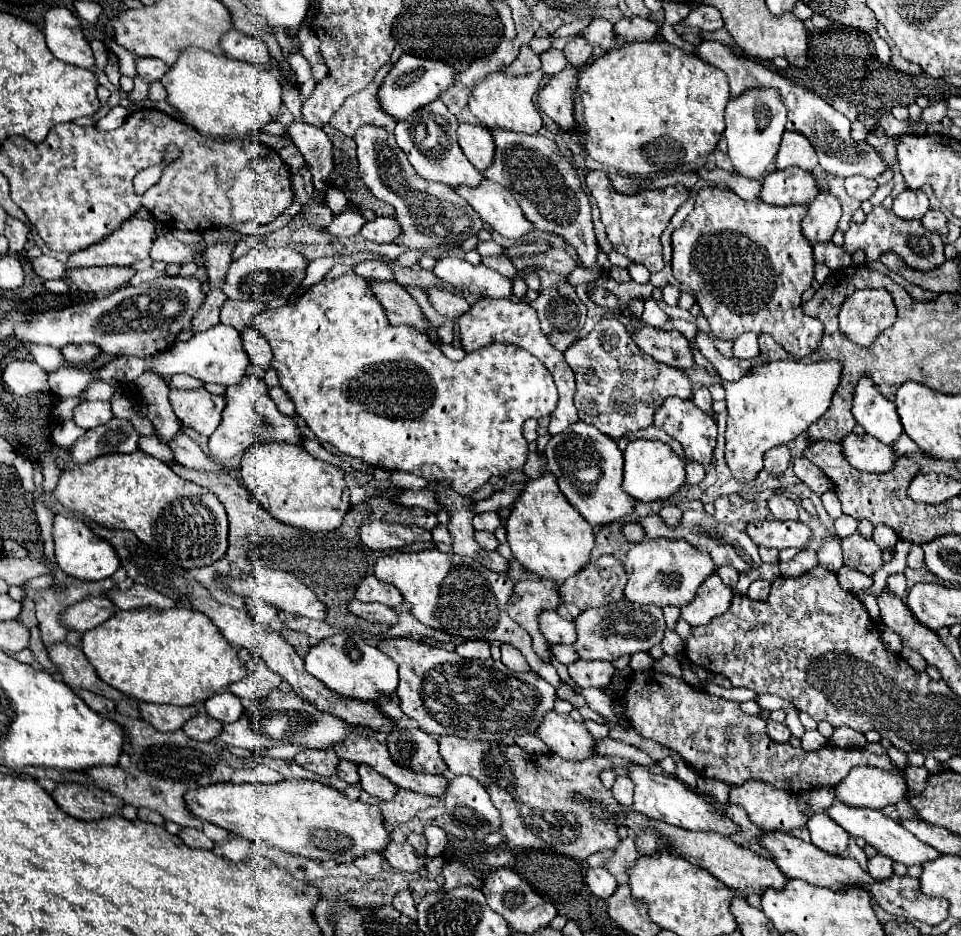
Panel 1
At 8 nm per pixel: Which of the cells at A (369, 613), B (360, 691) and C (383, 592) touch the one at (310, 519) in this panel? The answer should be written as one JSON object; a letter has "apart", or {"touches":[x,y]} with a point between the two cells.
{"A":"apart","B":"apart","C":"apart"}

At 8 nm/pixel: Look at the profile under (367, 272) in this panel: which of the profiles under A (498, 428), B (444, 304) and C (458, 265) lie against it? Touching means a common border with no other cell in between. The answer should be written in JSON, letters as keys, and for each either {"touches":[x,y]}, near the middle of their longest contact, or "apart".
{"A":{"touches":[359,275]},"B":"apart","C":"apart"}

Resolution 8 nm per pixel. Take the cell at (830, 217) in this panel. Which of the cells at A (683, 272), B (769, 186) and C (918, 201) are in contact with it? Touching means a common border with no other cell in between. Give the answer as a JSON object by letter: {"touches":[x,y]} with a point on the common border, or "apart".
{"A":{"touches":[801,227]},"B":{"touches":[814,198]},"C":"apart"}

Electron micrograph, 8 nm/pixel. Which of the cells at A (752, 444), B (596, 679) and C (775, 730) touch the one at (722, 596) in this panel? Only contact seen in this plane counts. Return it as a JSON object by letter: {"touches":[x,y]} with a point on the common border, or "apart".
{"A":"apart","B":"apart","C":"apart"}

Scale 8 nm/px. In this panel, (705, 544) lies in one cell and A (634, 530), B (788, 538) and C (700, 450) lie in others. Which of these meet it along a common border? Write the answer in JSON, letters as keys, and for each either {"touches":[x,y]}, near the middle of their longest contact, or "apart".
{"A":{"touches":[643,527]},"B":{"touches":[750,538]},"C":"apart"}

